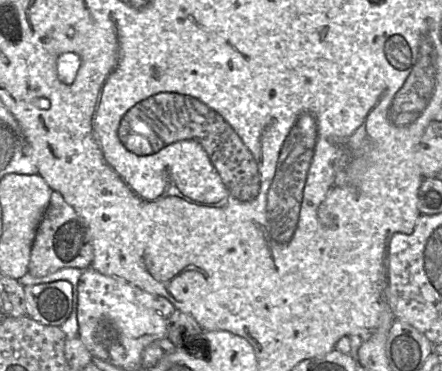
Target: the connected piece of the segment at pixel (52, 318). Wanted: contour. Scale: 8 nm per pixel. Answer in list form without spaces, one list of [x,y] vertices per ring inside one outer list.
[[[67,281],[23,286],[27,316],[48,326],[61,326],[72,311],[72,286]]]

